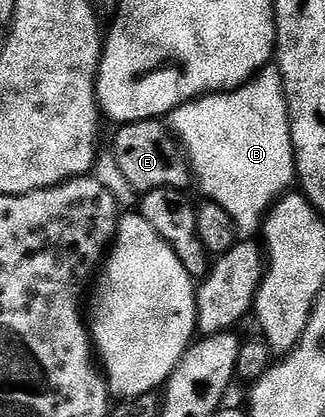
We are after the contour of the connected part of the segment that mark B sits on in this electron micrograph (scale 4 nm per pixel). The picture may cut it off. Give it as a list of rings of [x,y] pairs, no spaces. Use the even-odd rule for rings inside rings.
[[[278,67],[262,68],[251,81],[231,92],[201,96],[180,108],[174,108],[169,117],[169,128],[185,153],[194,183],[199,183],[200,190],[204,192],[202,195],[220,204],[237,226],[262,225],[271,205],[284,195],[283,176],[296,175],[291,123],[287,113],[287,99],[283,96],[283,75]]]

